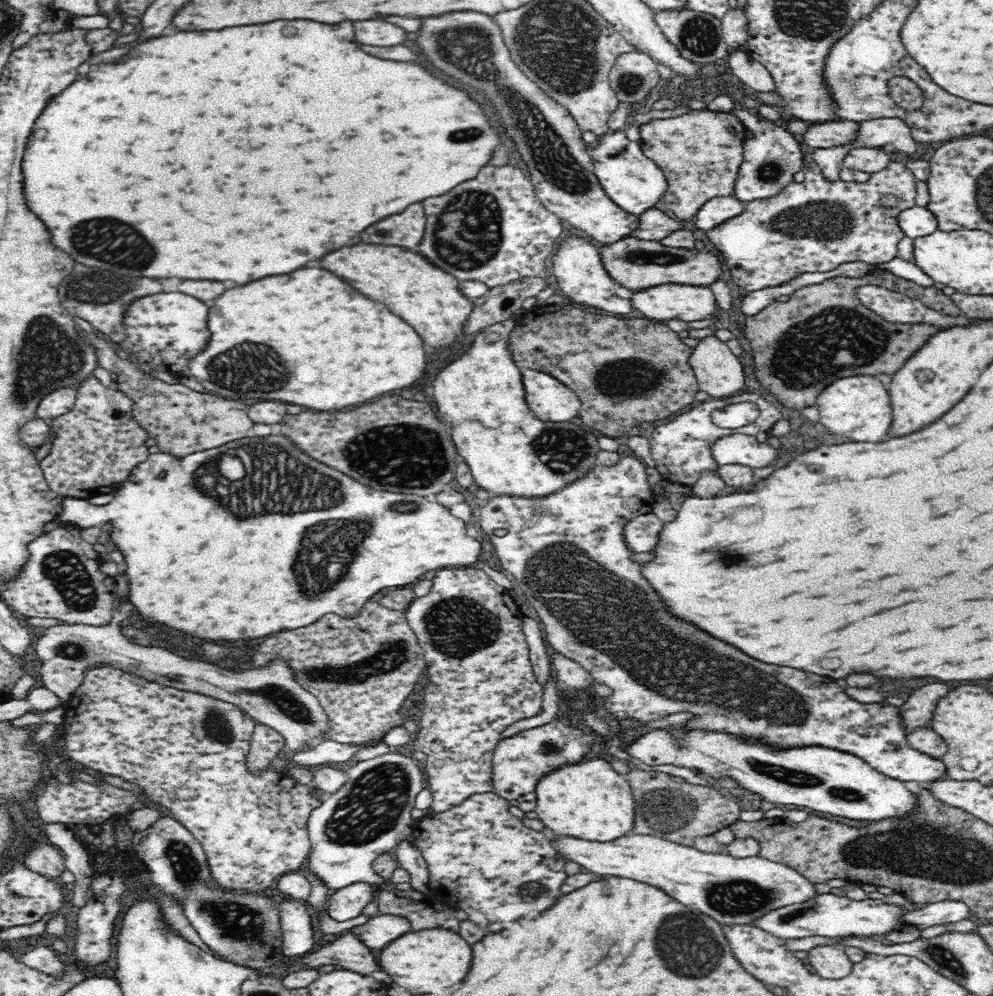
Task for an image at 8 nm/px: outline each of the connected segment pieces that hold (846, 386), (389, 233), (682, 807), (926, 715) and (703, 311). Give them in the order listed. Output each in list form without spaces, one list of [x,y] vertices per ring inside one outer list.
[[[854,376],[838,380],[818,398],[820,420],[832,434],[858,440],[858,442],[880,442],[892,426],[892,404],[886,386],[874,376]]]
[[[422,204],[406,208],[398,216],[390,216],[362,232],[362,242],[370,244],[394,244],[414,248],[425,234],[426,216]]]
[[[630,769],[625,774],[625,779],[630,783],[634,800],[636,801],[636,817],[632,834],[662,836],[663,839],[672,840],[672,832],[684,828],[694,819],[698,804],[691,795],[693,784],[686,781],[677,782],[674,777],[663,772],[646,771],[643,769]]]
[[[930,684],[920,690],[916,690],[910,700],[904,703],[903,716],[906,728],[910,733],[918,728],[929,728],[929,724],[935,718],[936,706],[942,698],[946,698],[950,692],[950,684]]]
[[[665,284],[648,291],[634,292],[630,299],[636,315],[644,316],[654,321],[683,320],[684,322],[708,322],[718,312],[718,302],[710,286],[696,287],[685,284]]]

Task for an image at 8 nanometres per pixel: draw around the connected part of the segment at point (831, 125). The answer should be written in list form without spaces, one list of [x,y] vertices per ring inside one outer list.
[[[857,120],[812,123],[799,138],[814,150],[850,147],[850,144],[856,146],[854,142],[860,138],[860,128],[860,121]]]

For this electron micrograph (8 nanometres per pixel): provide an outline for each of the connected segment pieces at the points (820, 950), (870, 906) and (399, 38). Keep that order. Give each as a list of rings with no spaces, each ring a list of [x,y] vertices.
[[[816,946],[807,952],[809,963],[822,978],[838,980],[848,976],[854,968],[843,948],[834,946]]]
[[[842,892],[822,893],[808,903],[792,904],[767,912],[751,922],[777,936],[779,939],[798,939],[808,936],[852,937],[871,934],[881,935],[900,930],[899,916],[908,909],[905,906],[888,904],[880,899],[852,900]]]
[[[370,20],[370,22],[356,22],[356,36],[360,42],[377,47],[400,46],[408,40],[408,32],[392,22],[384,20]]]

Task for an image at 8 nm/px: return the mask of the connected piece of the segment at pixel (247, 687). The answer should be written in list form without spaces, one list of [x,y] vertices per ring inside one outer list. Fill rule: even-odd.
[[[110,622],[98,626],[62,624],[44,630],[35,646],[35,651],[42,658],[42,666],[38,670],[41,682],[58,697],[60,707],[70,703],[76,690],[84,683],[85,672],[89,668],[112,665],[170,688],[200,692],[237,705],[256,722],[277,730],[285,740],[284,752],[305,752],[327,741],[330,717],[317,698],[297,682],[286,657],[272,657],[265,665],[235,672],[206,662],[184,660],[156,645],[136,644],[122,635],[120,629],[118,623]]]

